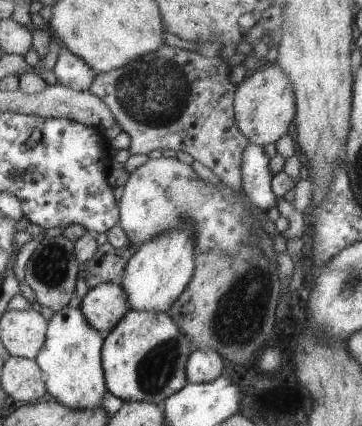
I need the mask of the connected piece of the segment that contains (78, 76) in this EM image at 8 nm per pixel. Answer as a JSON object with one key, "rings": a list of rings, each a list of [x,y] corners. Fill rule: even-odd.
{"rings":[[[62,42],[53,71],[61,85],[81,91],[87,90],[98,75],[80,57],[69,51]]]}

